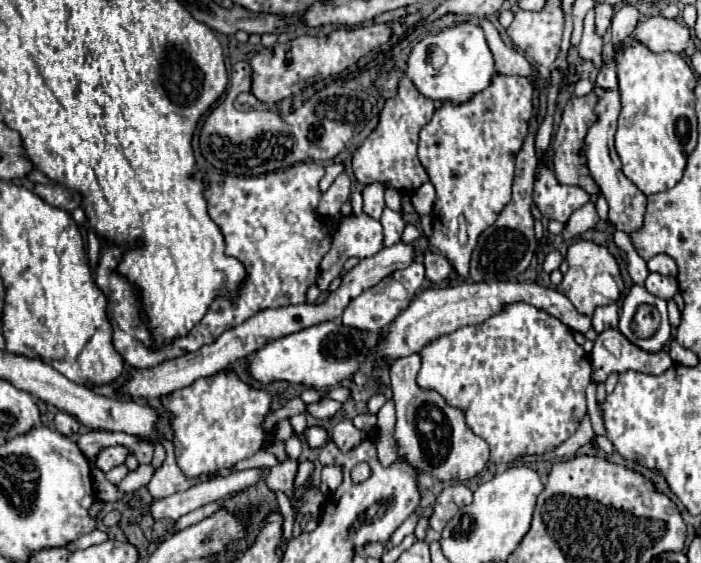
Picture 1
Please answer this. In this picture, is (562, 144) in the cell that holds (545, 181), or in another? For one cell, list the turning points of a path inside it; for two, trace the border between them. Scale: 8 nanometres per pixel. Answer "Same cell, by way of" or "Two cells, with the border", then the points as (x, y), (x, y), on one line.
Two cells, with the border (550, 164), (556, 173), (557, 181), (562, 186), (581, 187), (590, 196)

